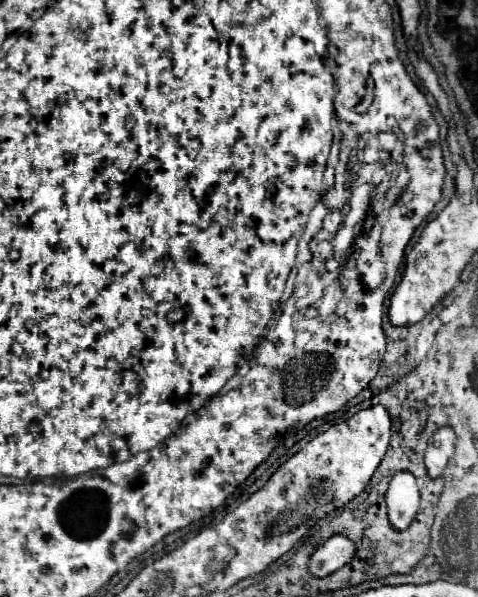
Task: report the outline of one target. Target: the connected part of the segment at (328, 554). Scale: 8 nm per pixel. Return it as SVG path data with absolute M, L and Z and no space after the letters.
M332 535L324 545L320 545L308 563L312 577L326 577L346 565L356 553L356 547L350 539L342 535Z

